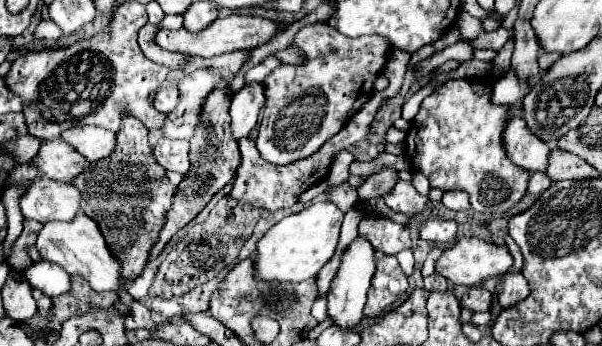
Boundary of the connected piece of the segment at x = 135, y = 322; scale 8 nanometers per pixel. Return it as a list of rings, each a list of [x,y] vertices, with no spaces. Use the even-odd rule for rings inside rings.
[[[79,213],[73,221],[51,221],[45,223],[43,229],[39,231],[37,237],[37,251],[41,253],[41,257],[45,261],[57,263],[61,265],[69,275],[81,275],[95,291],[115,291],[119,295],[121,305],[129,307],[127,313],[127,329],[139,329],[139,327],[155,327],[155,323],[151,323],[151,309],[137,303],[135,297],[131,297],[131,293],[125,289],[123,285],[123,277],[121,277],[121,261],[109,251],[105,237],[99,233],[99,227],[93,219],[89,219],[85,213]]]

